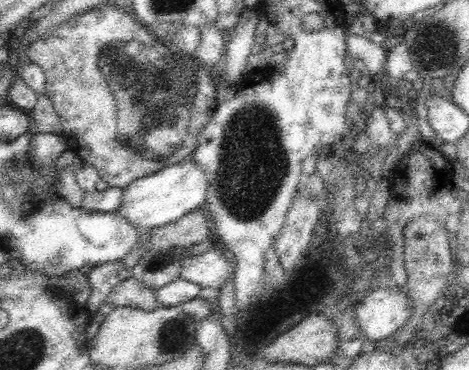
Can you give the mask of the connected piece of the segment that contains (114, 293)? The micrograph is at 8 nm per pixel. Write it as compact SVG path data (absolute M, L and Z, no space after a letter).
M134 277L115 285L109 292L106 302L115 307L135 307L145 311L154 311L159 307L156 290Z

